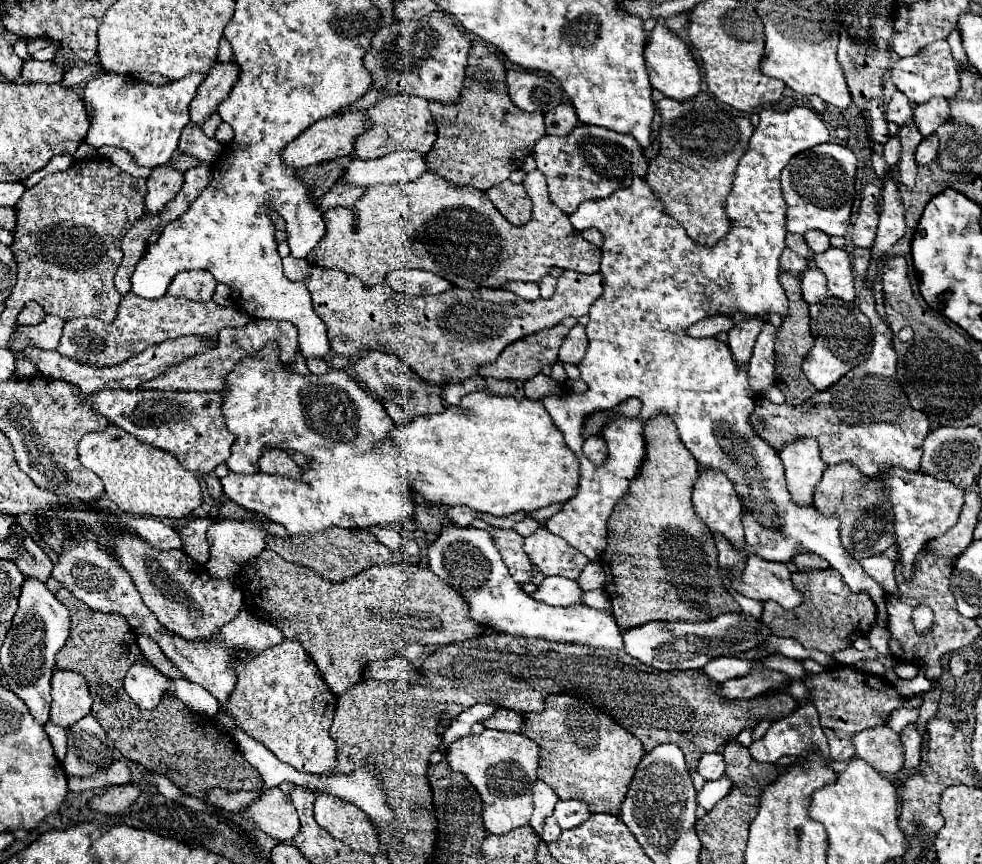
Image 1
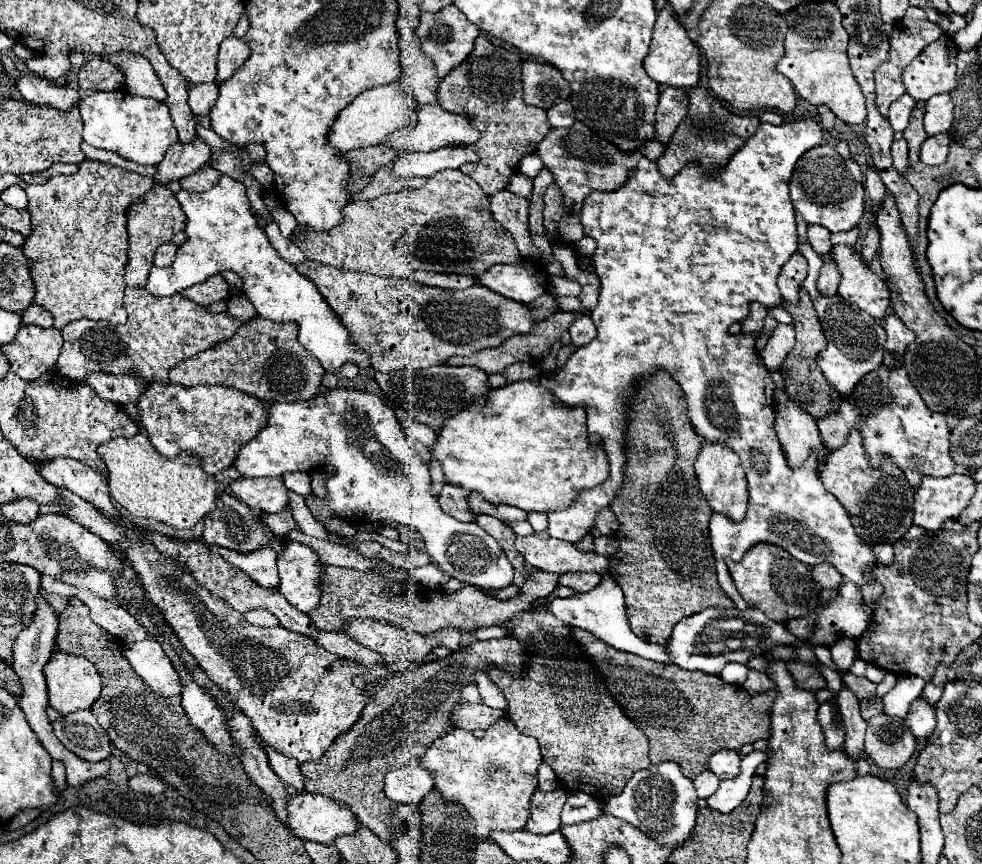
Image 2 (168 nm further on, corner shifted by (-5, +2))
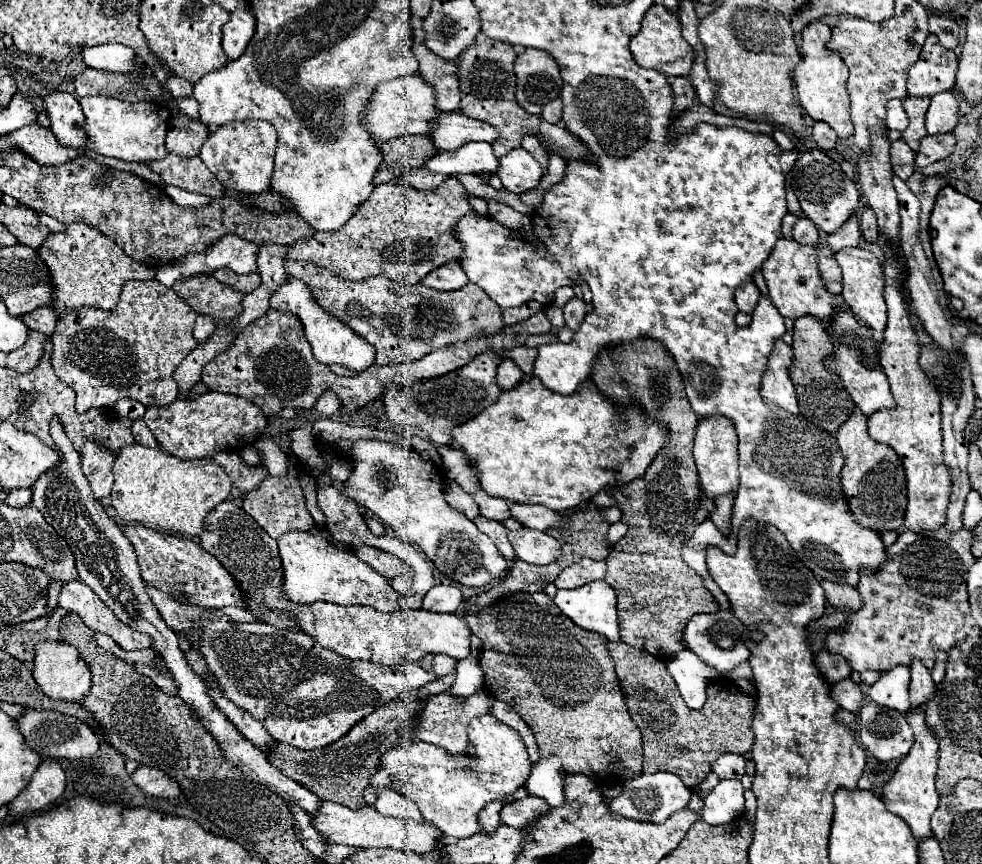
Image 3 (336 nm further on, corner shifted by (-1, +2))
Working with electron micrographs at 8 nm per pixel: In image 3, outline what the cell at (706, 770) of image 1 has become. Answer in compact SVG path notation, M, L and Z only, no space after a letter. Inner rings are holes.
M722 754L718 760L712 764L712 772L718 774L718 778L742 778L746 772L744 766L744 756L740 754Z

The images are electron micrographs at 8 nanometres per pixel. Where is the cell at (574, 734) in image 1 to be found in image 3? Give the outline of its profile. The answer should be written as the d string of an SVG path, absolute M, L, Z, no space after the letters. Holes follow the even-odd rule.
M544 592L510 594L488 610L466 610L464 618L472 634L482 640L480 668L484 672L484 690L496 700L510 704L522 716L536 738L542 758L558 756L566 774L590 776L600 788L622 782L620 770L642 772L642 738L638 726L630 720L604 636L578 628Z

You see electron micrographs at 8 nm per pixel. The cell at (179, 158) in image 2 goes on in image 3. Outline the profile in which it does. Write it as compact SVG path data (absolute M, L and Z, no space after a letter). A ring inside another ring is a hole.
M182 114L172 118L170 122L170 130L166 136L166 150L182 158L198 156L206 138L208 138L208 128L200 120L190 120L188 116Z

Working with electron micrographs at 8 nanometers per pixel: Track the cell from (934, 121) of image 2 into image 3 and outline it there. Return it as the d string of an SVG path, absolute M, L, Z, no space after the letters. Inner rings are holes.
M940 92L932 96L928 114L926 114L926 130L928 134L952 132L958 122L958 100L952 92Z

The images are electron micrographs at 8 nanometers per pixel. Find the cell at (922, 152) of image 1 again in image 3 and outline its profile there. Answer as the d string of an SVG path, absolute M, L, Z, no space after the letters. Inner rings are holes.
M954 134L924 136L920 142L920 150L916 154L916 166L926 168L938 160L948 158L954 152L954 144L956 144Z

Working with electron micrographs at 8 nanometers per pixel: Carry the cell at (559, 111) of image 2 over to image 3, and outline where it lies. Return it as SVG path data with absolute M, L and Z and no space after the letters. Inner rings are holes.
M556 98L550 104L546 104L542 110L542 118L550 124L562 124L562 100Z

